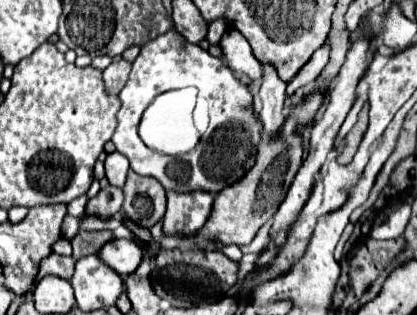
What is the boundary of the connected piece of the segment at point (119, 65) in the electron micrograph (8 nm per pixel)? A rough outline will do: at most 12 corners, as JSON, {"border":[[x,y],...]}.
{"border":[[115,59],[105,71],[105,89],[117,95],[129,77],[131,63]]}

